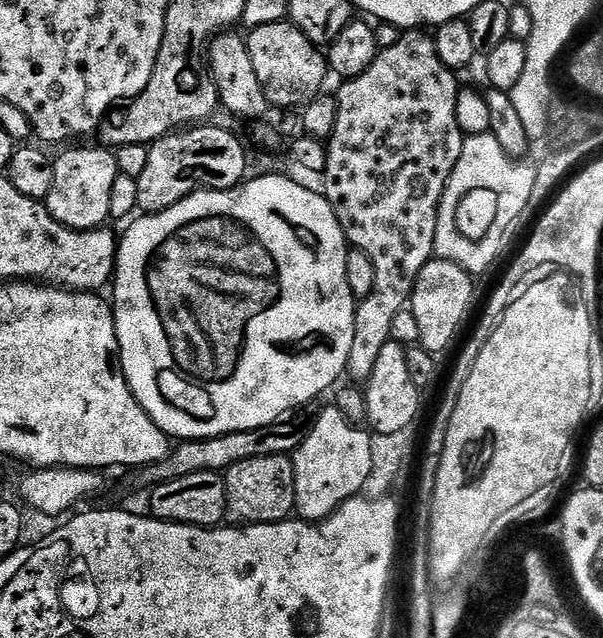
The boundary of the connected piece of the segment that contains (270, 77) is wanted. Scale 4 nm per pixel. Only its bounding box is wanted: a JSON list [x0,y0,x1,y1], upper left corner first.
[246,19,328,109]

